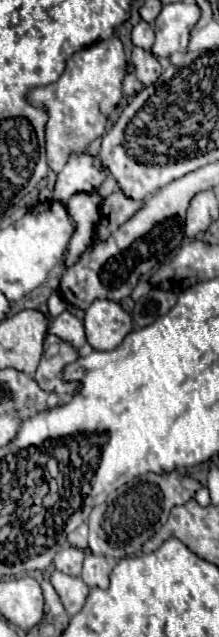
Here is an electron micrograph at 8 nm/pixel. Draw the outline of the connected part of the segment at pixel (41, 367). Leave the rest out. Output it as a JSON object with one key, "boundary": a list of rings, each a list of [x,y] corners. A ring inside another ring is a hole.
{"boundary":[[[48,334],[48,338],[44,340],[44,356],[38,364],[34,380],[40,384],[42,390],[56,392],[62,398],[70,398],[74,390],[72,384],[68,384],[62,378],[62,372],[64,366],[68,366],[76,358],[78,358],[78,350],[74,346],[70,346],[68,342],[64,342],[54,334]]]}

